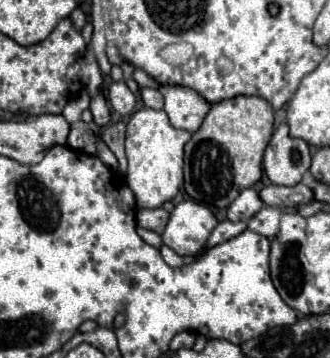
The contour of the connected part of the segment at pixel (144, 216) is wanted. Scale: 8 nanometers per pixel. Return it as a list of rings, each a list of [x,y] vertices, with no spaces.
[[[137,209],[137,225],[151,229],[161,235],[165,229],[165,223],[169,221],[169,213],[165,209]]]

